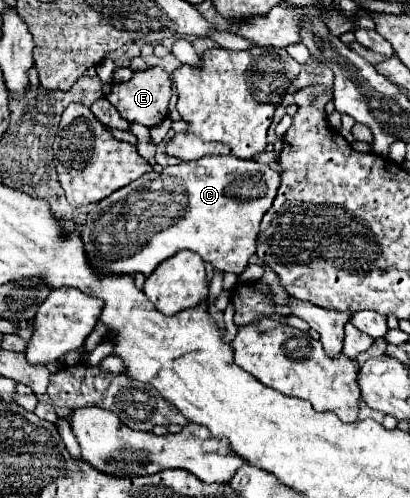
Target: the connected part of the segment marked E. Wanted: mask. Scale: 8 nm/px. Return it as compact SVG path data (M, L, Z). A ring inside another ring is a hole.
M151 67L151 69L143 69L143 71L135 71L133 77L129 81L123 83L113 83L111 85L111 93L105 95L105 99L121 113L123 119L127 119L129 123L139 123L145 127L155 127L159 125L163 119L167 119L169 111L169 99L173 93L173 79L169 73L165 73L163 67Z

